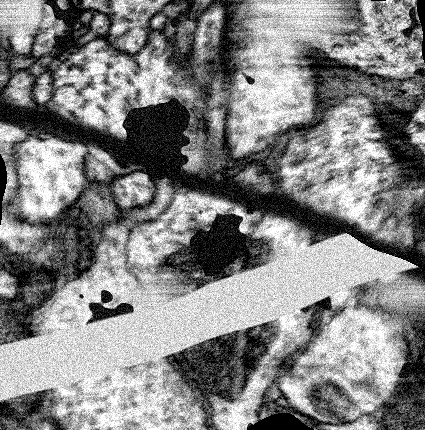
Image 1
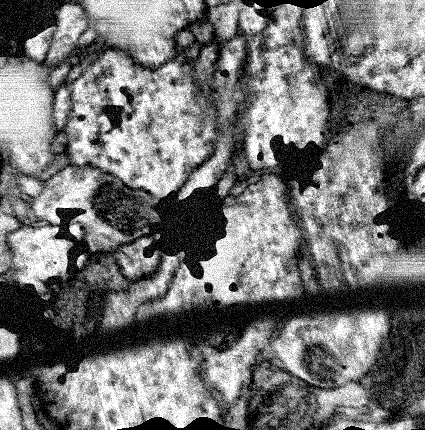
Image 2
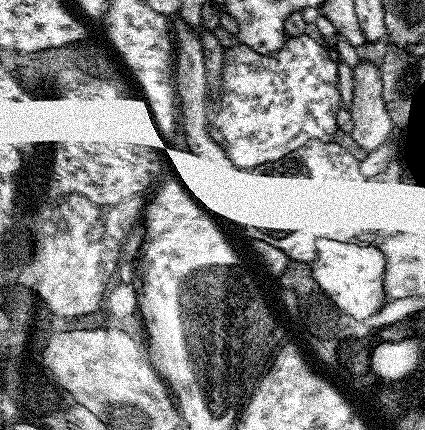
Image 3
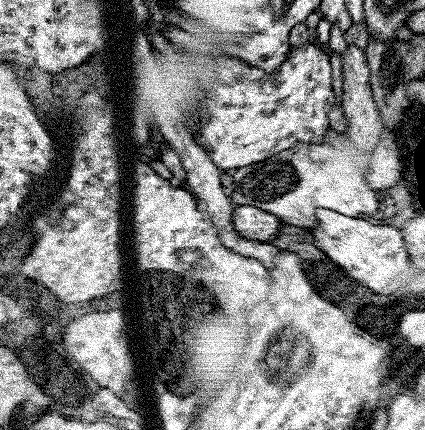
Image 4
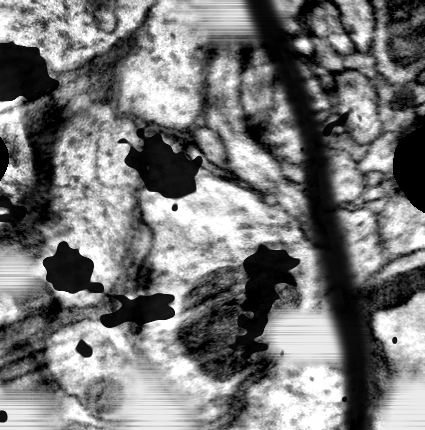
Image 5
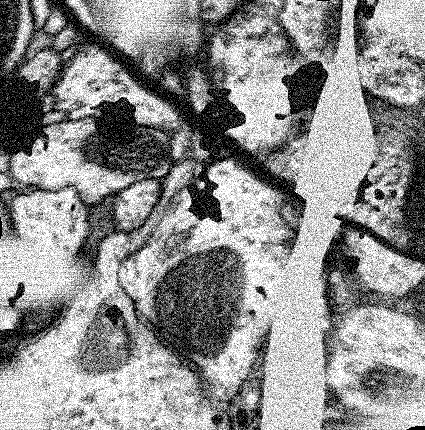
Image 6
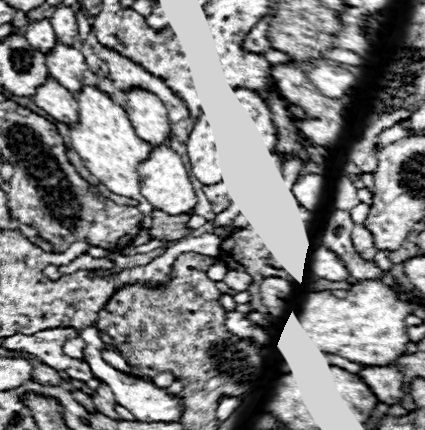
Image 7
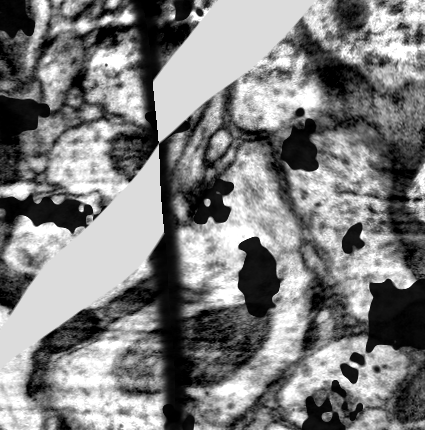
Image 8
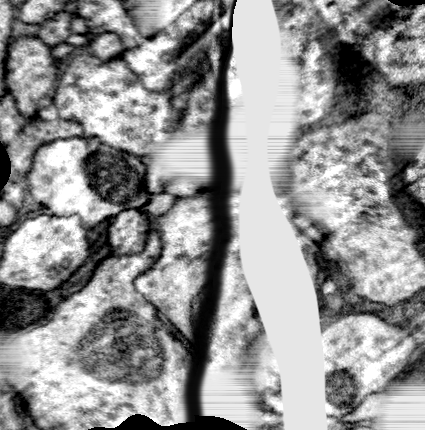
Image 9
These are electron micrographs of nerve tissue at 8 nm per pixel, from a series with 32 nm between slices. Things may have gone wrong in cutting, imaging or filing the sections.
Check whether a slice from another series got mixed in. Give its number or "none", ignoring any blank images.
7

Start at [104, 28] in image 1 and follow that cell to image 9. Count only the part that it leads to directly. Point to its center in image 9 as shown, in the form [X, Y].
[107, 46]

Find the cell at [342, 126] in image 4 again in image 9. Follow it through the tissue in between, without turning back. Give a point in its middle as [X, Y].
[47, 110]

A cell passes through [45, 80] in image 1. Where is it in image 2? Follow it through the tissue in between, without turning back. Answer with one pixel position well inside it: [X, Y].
[60, 111]

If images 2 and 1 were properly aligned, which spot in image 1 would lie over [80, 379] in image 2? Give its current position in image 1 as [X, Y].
[99, 423]

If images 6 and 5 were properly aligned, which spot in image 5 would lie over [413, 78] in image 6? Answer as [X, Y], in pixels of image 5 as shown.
[53, 38]

